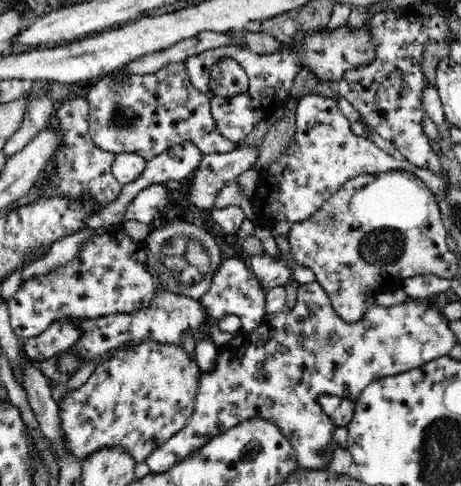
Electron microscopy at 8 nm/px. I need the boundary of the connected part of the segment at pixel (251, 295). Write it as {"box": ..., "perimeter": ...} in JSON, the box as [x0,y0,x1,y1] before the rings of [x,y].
{"box":[200,258,266,330],"perimeter":[[[230,258],[222,264],[222,268],[214,276],[212,290],[200,300],[202,306],[206,306],[206,312],[210,314],[210,320],[218,320],[222,316],[240,316],[240,322],[244,330],[256,330],[262,318],[266,316],[266,290],[256,280],[256,274],[246,266],[246,262]]]}

